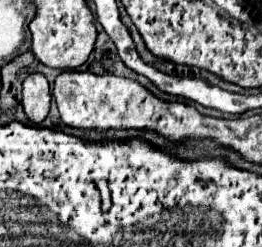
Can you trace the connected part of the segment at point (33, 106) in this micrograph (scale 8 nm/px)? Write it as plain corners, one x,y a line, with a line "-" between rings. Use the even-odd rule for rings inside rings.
30,73
26,75
22,83
22,107
34,123
42,123
50,109
50,85
48,79
42,73

